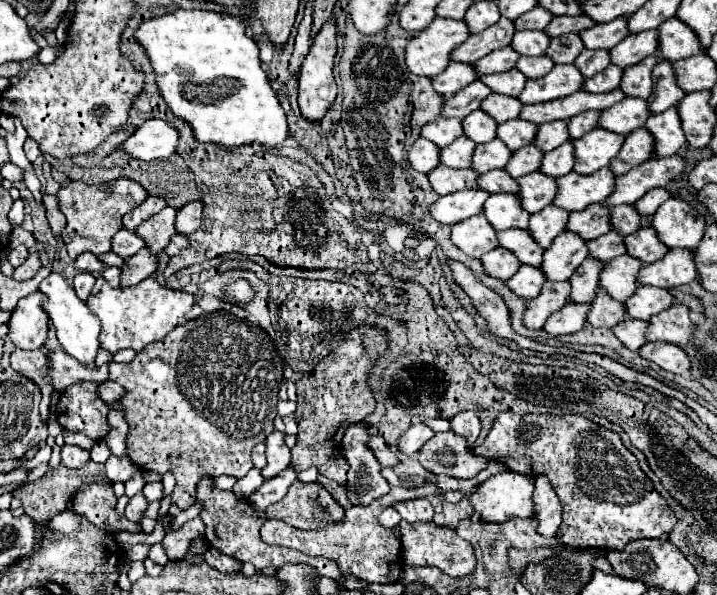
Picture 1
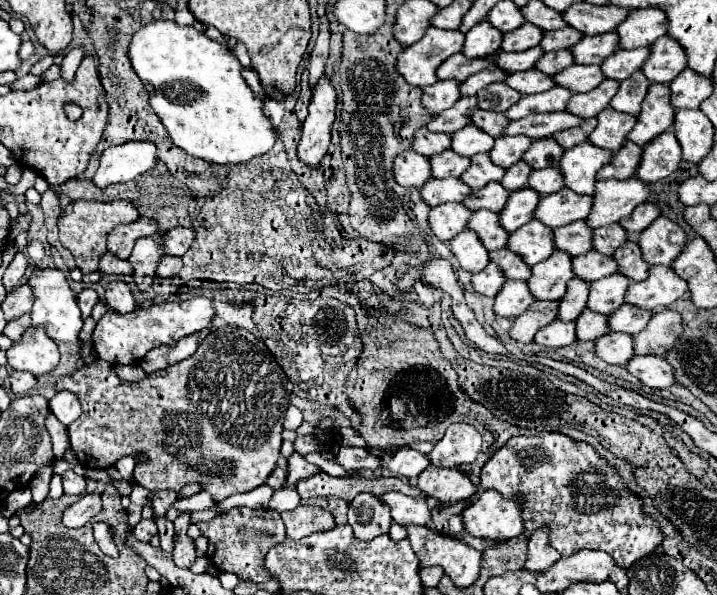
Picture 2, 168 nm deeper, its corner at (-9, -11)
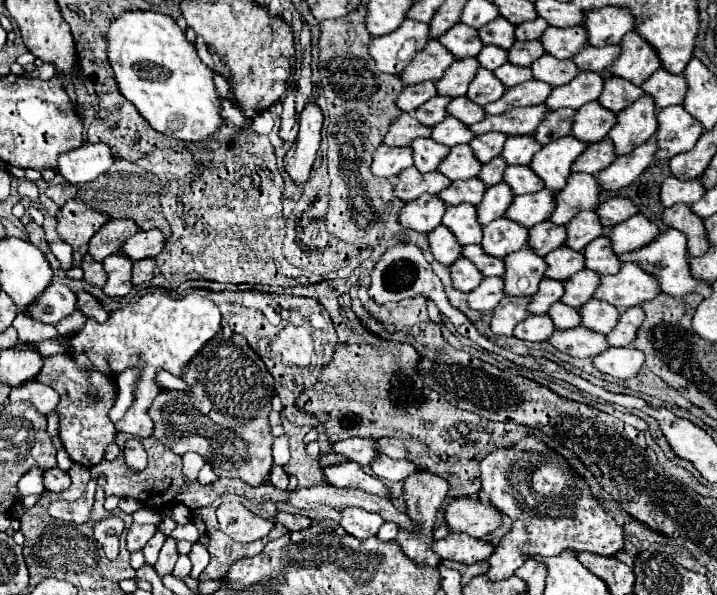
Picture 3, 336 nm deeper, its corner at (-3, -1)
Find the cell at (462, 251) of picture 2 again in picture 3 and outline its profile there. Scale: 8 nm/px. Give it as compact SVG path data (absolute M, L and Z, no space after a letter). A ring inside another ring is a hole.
M439 225L429 233L429 243L431 243L431 255L443 265L453 265L453 261L461 259L463 255L461 243L445 225Z

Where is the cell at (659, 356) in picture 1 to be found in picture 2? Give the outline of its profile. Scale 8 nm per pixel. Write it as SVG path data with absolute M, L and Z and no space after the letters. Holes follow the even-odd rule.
M647 355L647 357L633 357L629 363L625 363L625 369L639 379L643 385L653 389L667 389L675 383L673 369L663 357Z

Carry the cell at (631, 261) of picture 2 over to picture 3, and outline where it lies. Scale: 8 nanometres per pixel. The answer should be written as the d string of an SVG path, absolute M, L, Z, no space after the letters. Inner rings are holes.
M597 237L597 241L589 243L583 251L585 251L585 265L601 275L607 275L607 273L615 275L623 265L623 261L613 251L609 237Z

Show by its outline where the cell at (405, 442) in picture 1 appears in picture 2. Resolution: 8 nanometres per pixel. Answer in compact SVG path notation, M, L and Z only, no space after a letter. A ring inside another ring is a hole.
M399 449L393 457L389 457L385 461L385 467L391 473L407 477L407 479L417 477L421 471L425 471L427 465L429 465L427 457L423 453L419 453L419 451L413 451L413 449Z

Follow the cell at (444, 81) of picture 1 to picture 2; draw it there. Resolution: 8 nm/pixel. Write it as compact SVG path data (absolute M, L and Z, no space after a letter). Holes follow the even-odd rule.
M449 79L449 81L433 83L431 87L425 87L421 103L423 107L427 107L431 115L439 115L441 111L449 109L457 99L459 99L459 83Z

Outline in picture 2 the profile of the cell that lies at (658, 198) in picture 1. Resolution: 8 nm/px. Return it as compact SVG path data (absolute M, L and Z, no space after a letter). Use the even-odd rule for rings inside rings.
M641 203L639 207L635 207L635 211L631 213L631 217L627 219L621 219L619 225L627 231L627 233L633 233L633 231L643 231L645 227L649 227L655 219L659 217L659 207L653 205L653 203Z

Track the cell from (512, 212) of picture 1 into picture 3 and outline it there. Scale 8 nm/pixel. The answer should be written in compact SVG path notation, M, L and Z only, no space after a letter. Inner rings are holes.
M469 203L447 207L443 223L457 235L461 245L479 243L483 239L483 225L477 219L477 209Z

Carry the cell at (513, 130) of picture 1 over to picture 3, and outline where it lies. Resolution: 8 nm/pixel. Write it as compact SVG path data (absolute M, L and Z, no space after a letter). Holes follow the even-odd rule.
M483 133L477 135L469 145L481 163L489 163L493 157L501 155L507 135L505 133Z

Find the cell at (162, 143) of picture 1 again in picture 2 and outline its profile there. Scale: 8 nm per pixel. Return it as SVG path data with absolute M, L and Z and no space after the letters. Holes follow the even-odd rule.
M129 141L119 147L109 147L99 159L99 167L93 175L93 183L105 189L115 183L125 183L137 175L153 169L157 163L155 145L149 141Z

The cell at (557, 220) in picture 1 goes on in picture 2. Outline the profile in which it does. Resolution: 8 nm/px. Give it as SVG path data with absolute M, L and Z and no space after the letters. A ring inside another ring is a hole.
M539 221L525 223L519 231L509 233L507 249L517 253L527 265L535 265L555 251L553 231Z

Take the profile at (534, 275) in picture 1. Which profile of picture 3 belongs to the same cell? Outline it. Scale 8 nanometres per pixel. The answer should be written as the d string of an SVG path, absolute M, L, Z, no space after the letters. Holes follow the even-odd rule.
M485 277L477 289L473 289L467 297L469 307L479 313L493 311L501 299L505 297L505 281L503 277Z

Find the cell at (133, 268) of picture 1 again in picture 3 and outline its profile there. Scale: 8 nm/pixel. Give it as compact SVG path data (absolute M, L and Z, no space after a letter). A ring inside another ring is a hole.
M87 291L77 293L77 303L79 303L79 311L83 311L87 317L95 317L97 321L107 321L107 317L111 313L109 309L103 307L103 303L95 295L91 295Z

